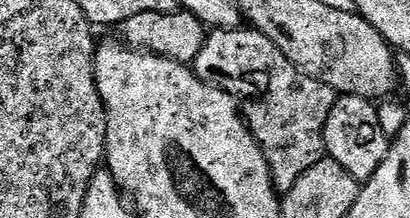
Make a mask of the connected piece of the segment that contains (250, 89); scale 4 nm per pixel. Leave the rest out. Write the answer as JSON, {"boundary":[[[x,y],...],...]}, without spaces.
{"boundary":[[[213,29],[205,36],[194,68],[198,79],[226,91],[240,107],[254,139],[266,155],[272,184],[283,195],[314,163],[325,160],[324,128],[337,94],[326,83],[303,73],[257,29]]]}

